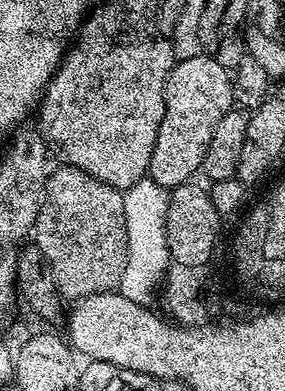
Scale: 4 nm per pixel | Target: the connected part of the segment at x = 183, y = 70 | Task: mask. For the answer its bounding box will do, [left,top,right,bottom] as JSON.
[148,53,234,188]

